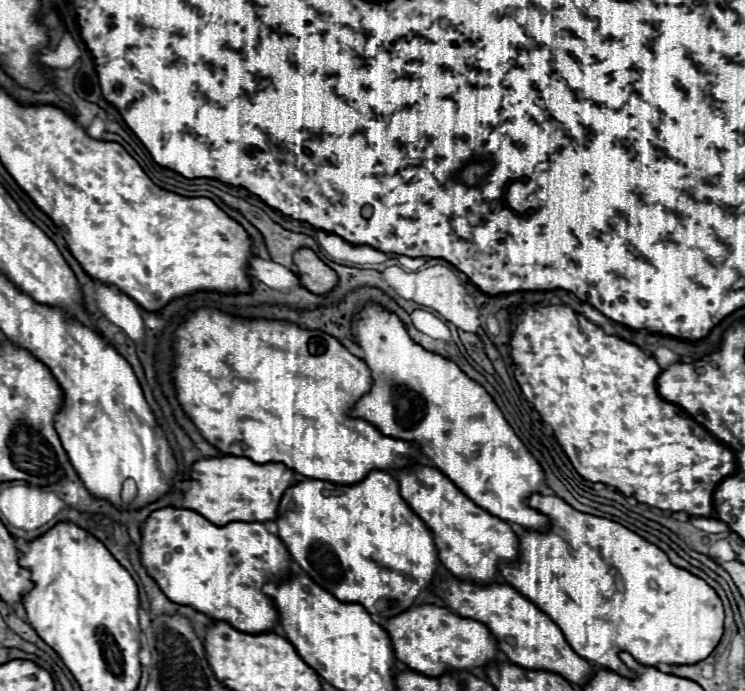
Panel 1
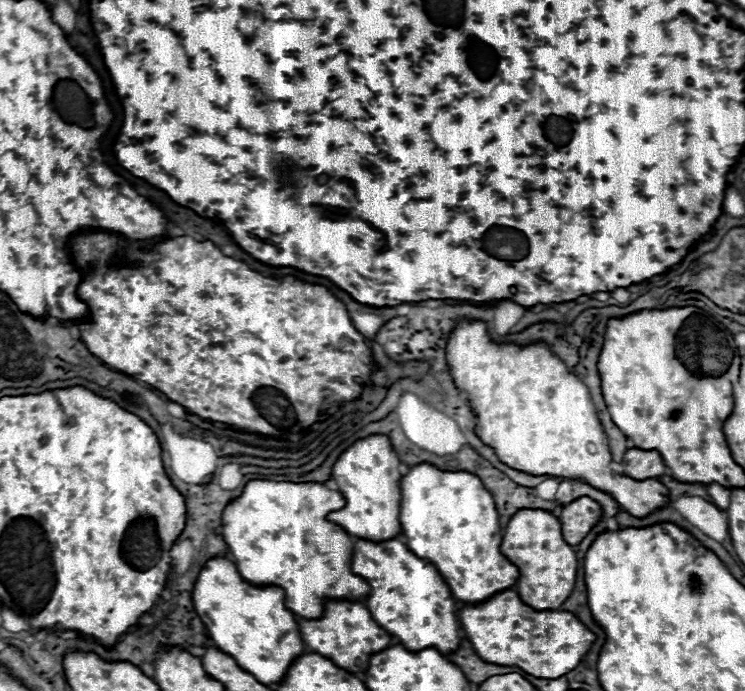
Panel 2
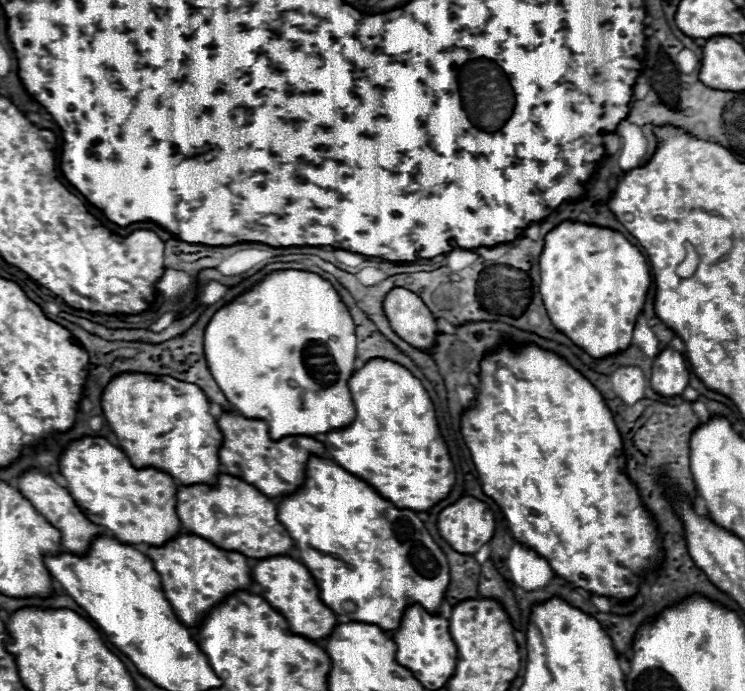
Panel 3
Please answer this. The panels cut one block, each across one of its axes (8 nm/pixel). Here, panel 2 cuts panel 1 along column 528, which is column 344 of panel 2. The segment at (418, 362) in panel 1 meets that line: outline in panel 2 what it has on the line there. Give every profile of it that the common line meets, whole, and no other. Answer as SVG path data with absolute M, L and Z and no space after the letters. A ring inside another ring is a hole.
M368 436L352 444L332 468L332 478L336 480L342 496L346 498L346 506L338 512L332 512L328 520L362 540L384 542L398 538L402 534L402 524L400 524L402 474L398 466L400 460L386 436Z

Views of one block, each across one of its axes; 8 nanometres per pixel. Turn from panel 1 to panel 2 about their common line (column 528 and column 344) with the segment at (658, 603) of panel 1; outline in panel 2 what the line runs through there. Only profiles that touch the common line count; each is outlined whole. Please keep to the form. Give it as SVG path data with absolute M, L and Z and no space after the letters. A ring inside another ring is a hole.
M250 480L242 492L240 498L236 498L222 514L222 536L224 536L224 542L228 544L230 548L230 556L236 560L236 568L240 572L240 576L254 584L254 586L280 586L284 590L284 604L288 610L292 610L296 616L300 618L306 618L306 620L318 620L322 618L324 614L324 604L326 600L350 600L350 602L360 602L360 600L366 600L368 598L368 582L356 574L352 574L352 552L354 552L354 542L350 540L350 536L338 526L338 524L332 524L328 520L328 514L334 512L334 510L340 510L346 506L346 500L344 496L338 492L338 490L330 490L326 488L324 484L318 484L318 482L266 482L266 480ZM354 590L358 590L358 598L344 598L344 596L350 596Z

